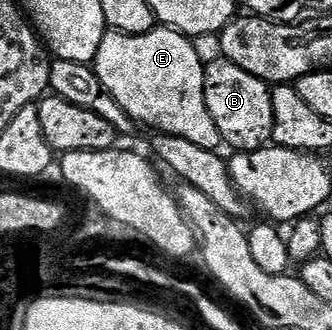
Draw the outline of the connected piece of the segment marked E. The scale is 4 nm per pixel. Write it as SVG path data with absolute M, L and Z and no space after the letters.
M156 28L148 34L121 34L108 32L101 40L101 48L97 52L93 69L101 84L121 104L124 112L131 117L132 123L152 126L152 131L161 134L181 136L185 140L197 144L197 148L218 151L221 139L217 132L217 124L213 124L213 116L209 116L209 108L205 108L205 92L203 91L203 61L197 56L194 41L188 35L170 28Z

